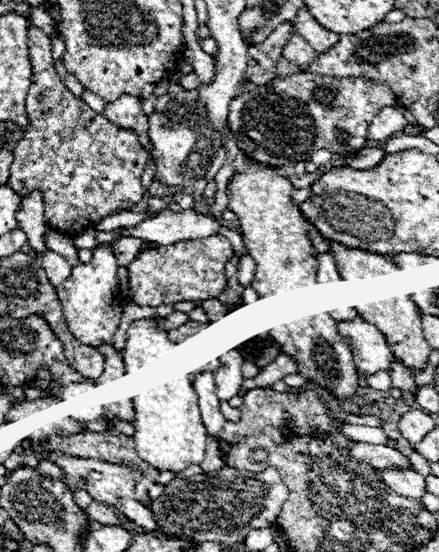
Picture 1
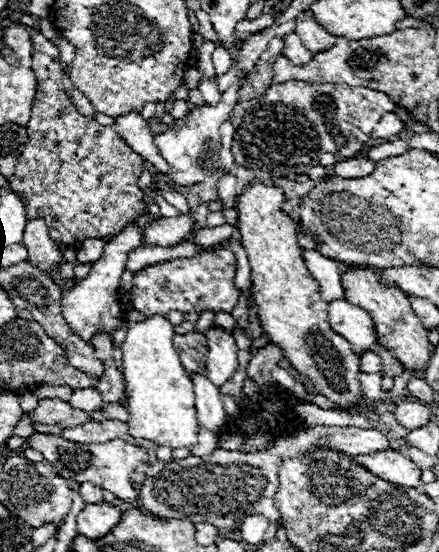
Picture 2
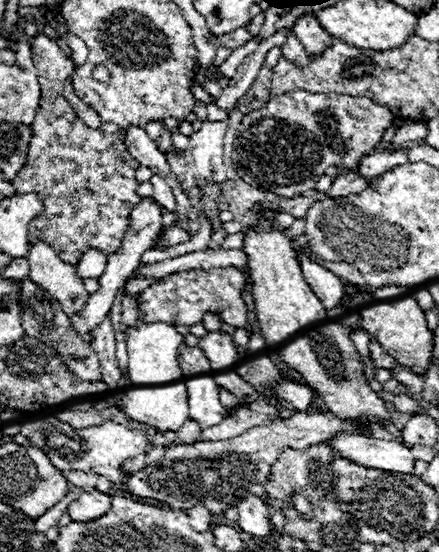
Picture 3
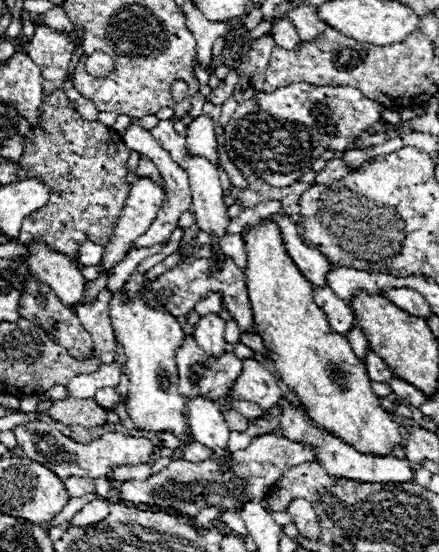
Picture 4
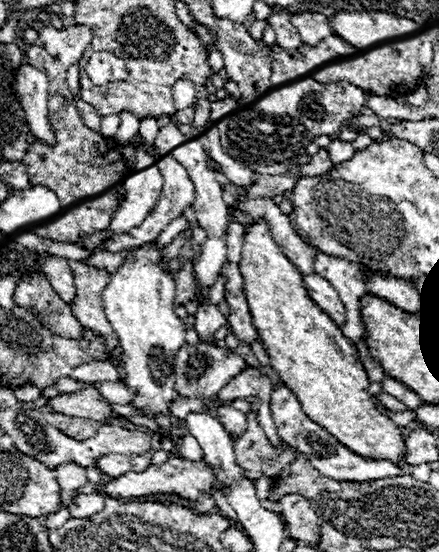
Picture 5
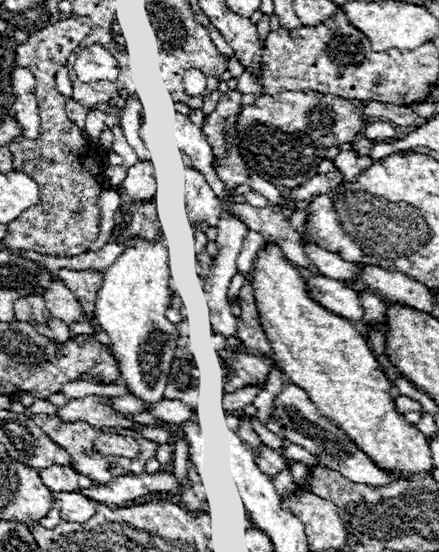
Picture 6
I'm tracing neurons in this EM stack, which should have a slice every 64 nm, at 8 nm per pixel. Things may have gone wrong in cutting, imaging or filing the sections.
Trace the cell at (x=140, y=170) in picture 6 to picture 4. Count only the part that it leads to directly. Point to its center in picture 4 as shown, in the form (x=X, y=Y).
(x=140, y=212)

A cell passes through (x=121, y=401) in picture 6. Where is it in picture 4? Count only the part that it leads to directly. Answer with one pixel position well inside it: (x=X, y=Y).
(x=108, y=398)

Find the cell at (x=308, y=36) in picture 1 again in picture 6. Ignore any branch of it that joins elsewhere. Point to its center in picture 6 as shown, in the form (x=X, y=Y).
(x=313, y=10)

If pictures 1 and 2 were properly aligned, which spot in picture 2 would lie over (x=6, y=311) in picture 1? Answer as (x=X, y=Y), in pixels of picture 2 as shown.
(x=7, y=313)

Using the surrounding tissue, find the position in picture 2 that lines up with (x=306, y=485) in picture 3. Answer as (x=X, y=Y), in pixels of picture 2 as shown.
(x=310, y=498)

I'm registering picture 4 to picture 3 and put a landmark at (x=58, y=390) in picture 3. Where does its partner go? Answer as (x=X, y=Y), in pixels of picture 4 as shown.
(x=52, y=372)

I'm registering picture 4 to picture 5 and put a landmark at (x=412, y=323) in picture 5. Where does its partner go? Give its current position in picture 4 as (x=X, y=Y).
(x=413, y=325)

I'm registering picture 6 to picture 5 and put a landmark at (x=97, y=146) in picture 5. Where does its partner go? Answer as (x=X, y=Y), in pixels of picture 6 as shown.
(x=82, y=139)

